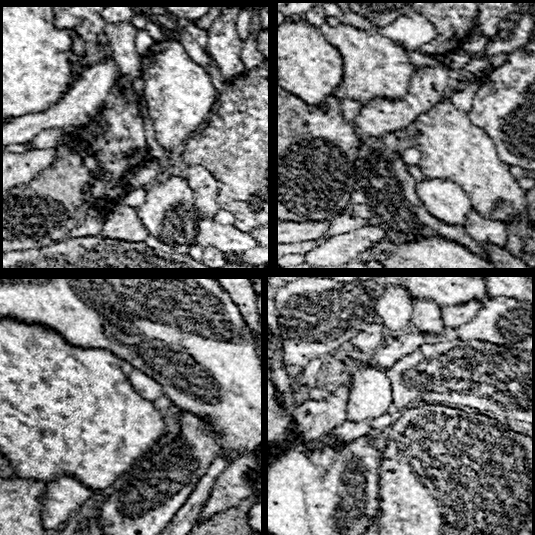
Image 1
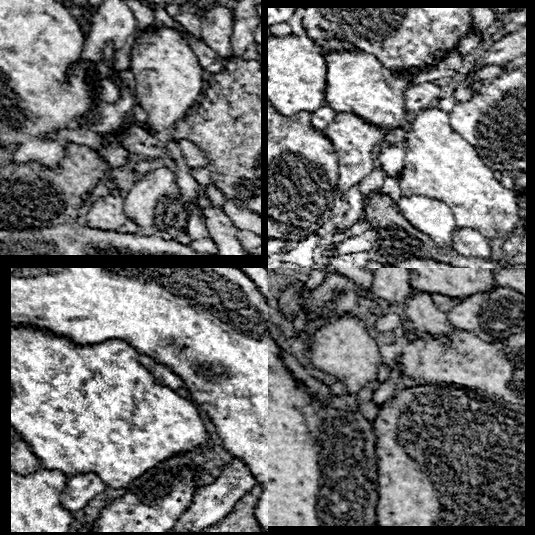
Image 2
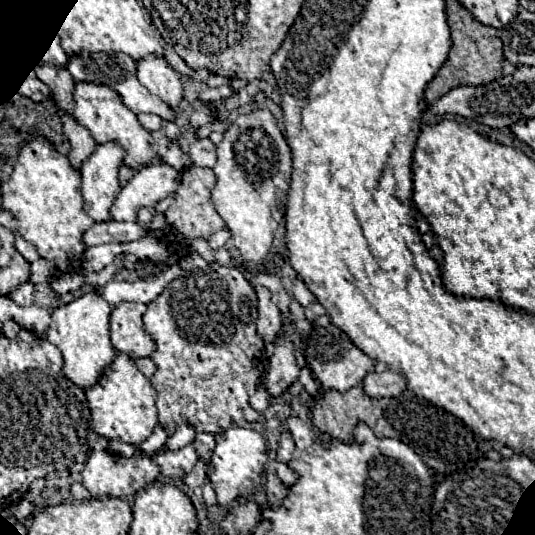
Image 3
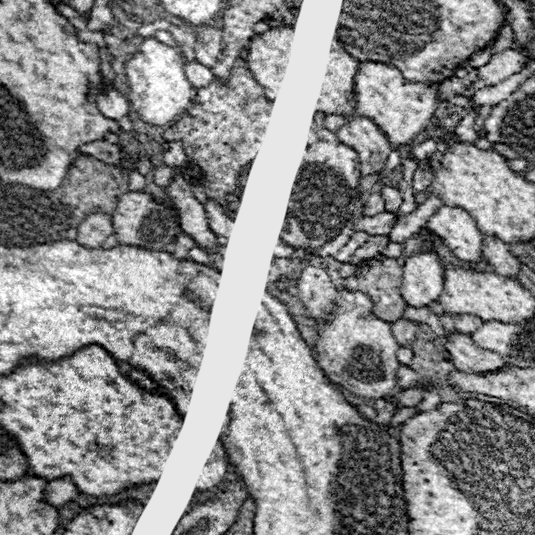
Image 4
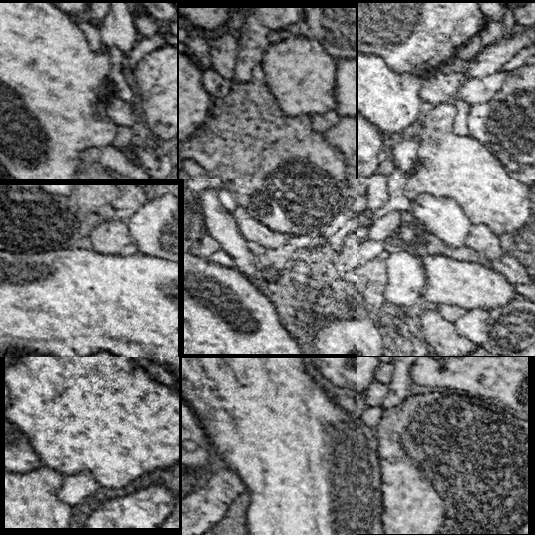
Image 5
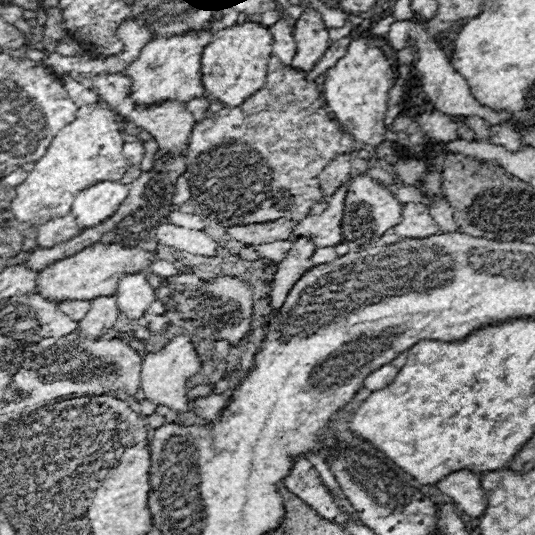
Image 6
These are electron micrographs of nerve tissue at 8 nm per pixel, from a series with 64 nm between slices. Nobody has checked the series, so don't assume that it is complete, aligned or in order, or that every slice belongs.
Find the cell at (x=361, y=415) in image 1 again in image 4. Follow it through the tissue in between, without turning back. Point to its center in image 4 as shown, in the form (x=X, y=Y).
(x=355, y=348)

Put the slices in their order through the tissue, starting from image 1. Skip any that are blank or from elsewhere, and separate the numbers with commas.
1, 6, 2, 5, 4, 3

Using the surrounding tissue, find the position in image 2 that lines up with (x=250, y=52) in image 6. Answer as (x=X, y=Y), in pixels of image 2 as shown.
(x=275, y=60)

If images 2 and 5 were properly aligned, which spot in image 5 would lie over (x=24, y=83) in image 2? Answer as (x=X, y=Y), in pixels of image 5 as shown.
(x=29, y=98)

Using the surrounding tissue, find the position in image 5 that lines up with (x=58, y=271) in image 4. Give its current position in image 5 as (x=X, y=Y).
(x=67, y=280)

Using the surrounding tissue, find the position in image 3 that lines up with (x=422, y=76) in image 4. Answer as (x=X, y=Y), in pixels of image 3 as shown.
(x=41, y=349)

